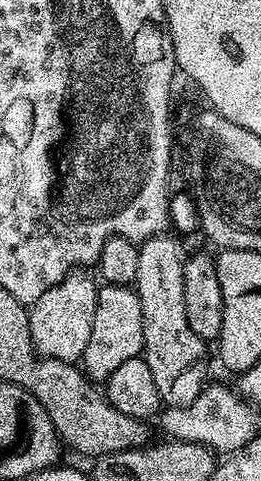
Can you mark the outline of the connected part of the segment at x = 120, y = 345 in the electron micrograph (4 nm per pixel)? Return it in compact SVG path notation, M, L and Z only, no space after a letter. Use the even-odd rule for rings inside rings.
M110 283L96 293L94 325L90 325L90 341L82 356L82 370L93 381L106 381L122 361L141 358L144 349L142 305L131 286Z

